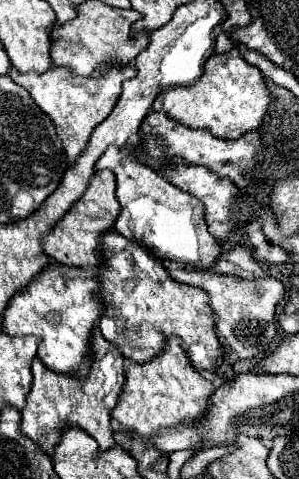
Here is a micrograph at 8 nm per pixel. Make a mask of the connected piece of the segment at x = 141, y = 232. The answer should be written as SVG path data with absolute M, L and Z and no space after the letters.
M109 146L105 154L97 160L95 168L109 168L117 178L117 200L121 212L115 220L115 230L131 240L141 240L143 246L157 252L159 258L197 266L209 270L221 254L219 244L207 232L203 220L203 204L195 196L175 188L161 174L153 172L149 166L139 164L135 156L121 152L117 146Z

